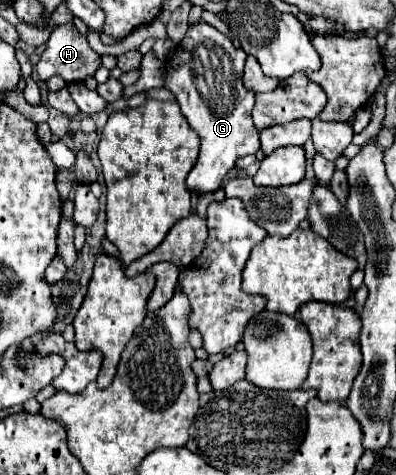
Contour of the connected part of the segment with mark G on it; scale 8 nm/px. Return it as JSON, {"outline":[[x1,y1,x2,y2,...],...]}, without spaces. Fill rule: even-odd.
{"outline":[[197,21,189,25,183,41,179,43,179,49,175,49,169,65,165,67,165,87,175,95,189,125,201,137,199,159,187,177,189,191,197,191,197,195,219,191,223,179,235,167,235,161,243,155,259,151,259,131,251,119,255,95,251,91,245,91,241,81,245,57,245,51,237,49,227,35,219,33,205,21],[199,45,207,47,209,59,205,63,209,65,201,65,203,61,197,51],[197,79,207,81,209,91,223,91,227,87,227,95,201,95,197,89]]}

